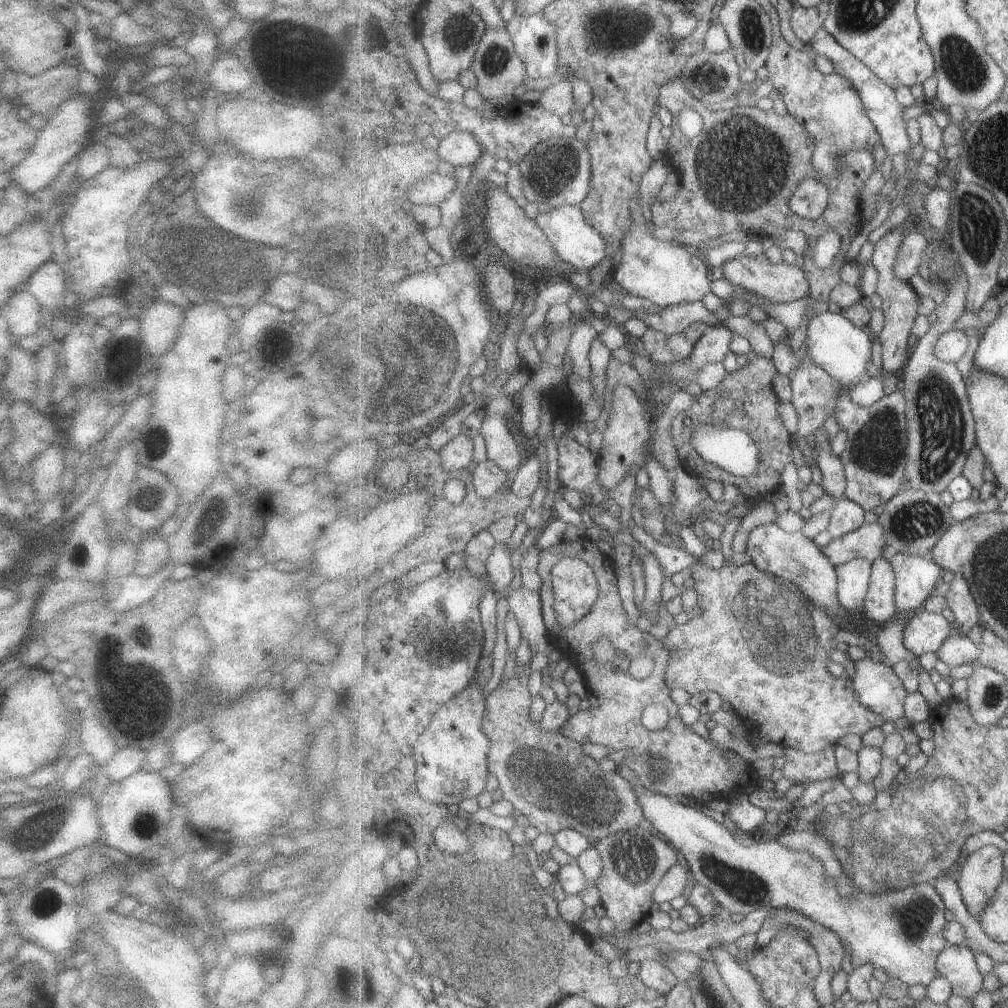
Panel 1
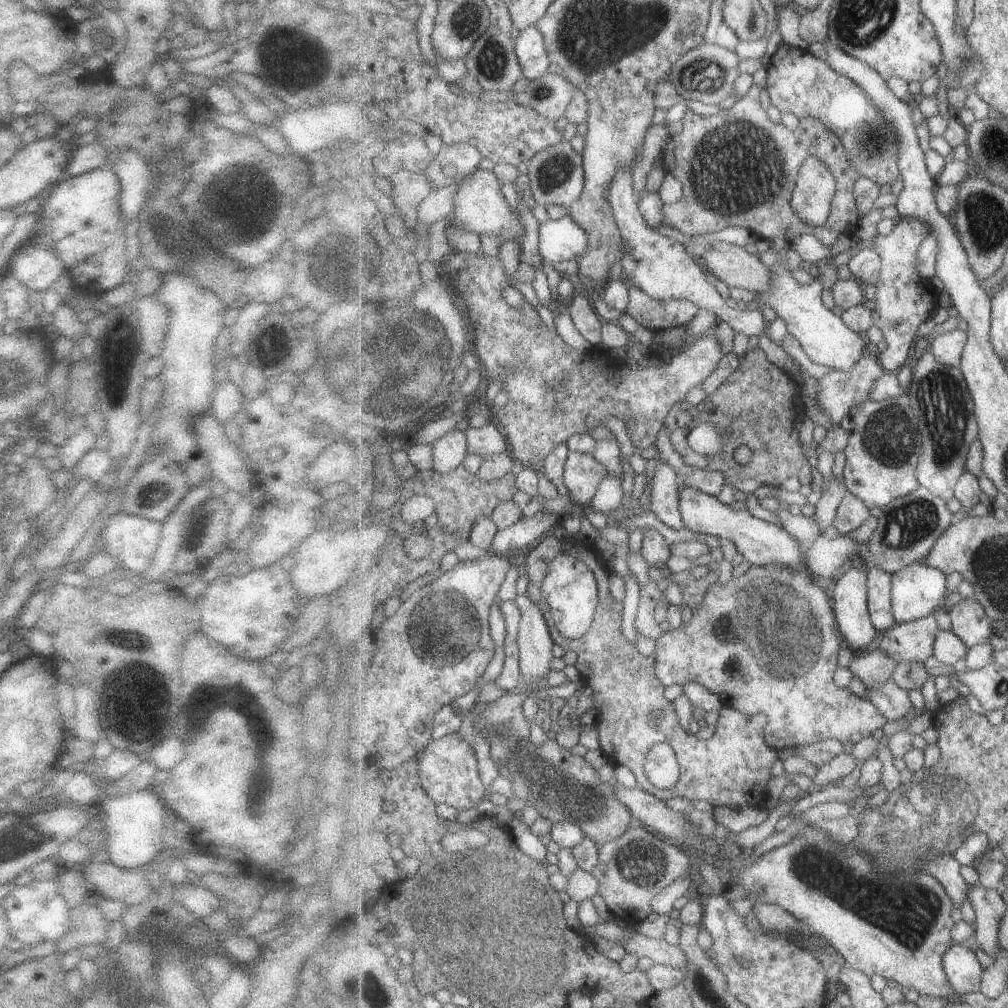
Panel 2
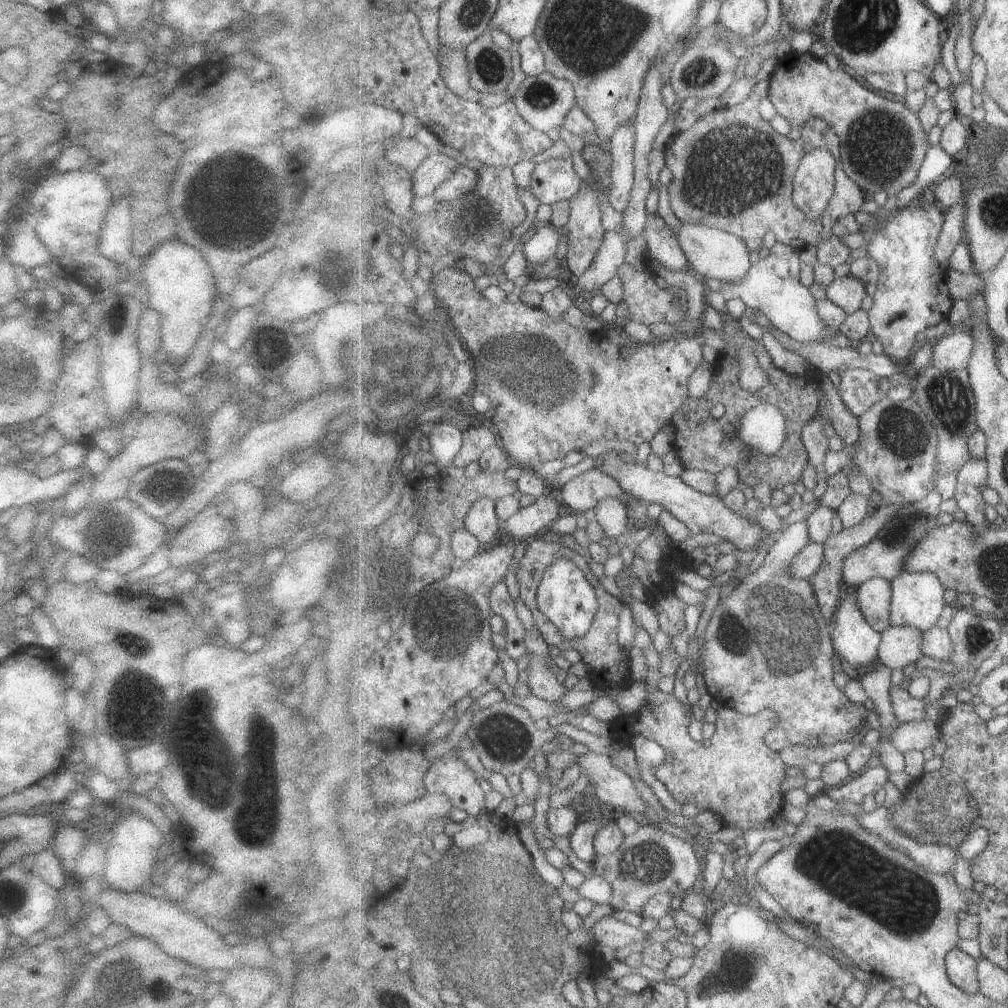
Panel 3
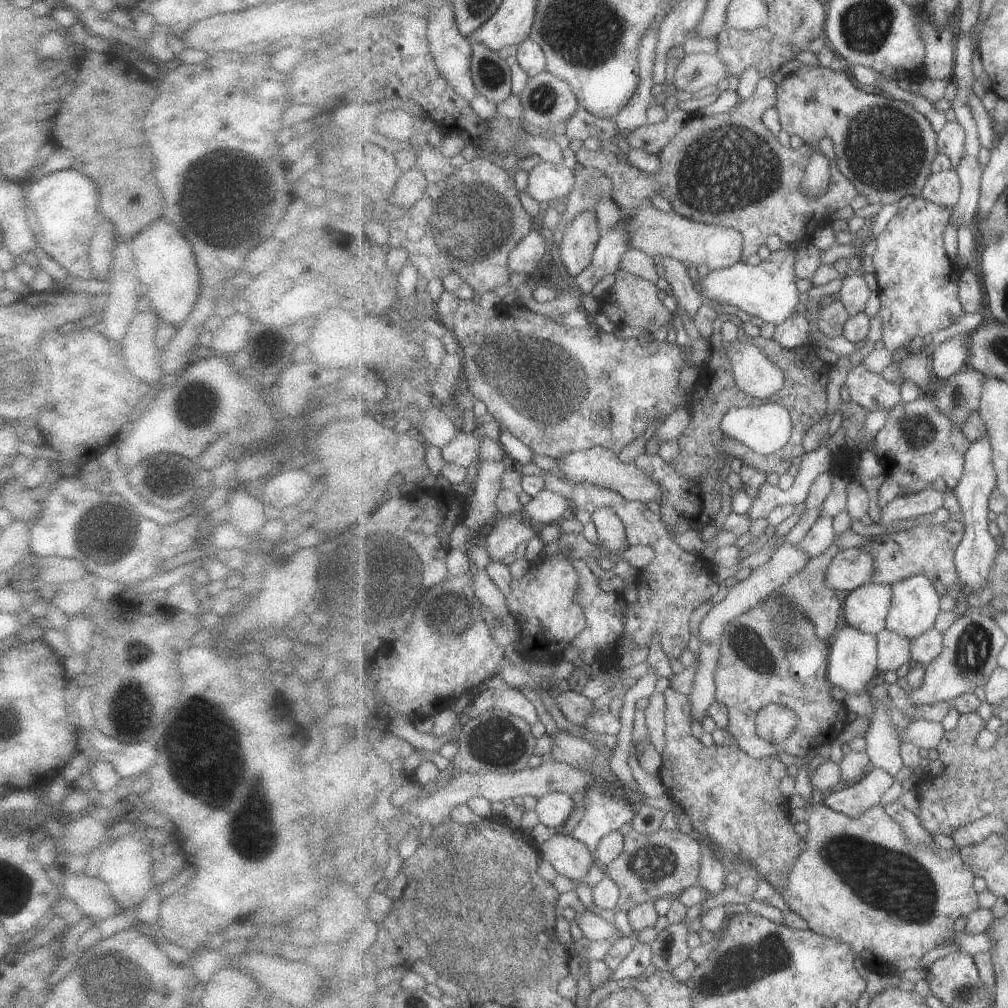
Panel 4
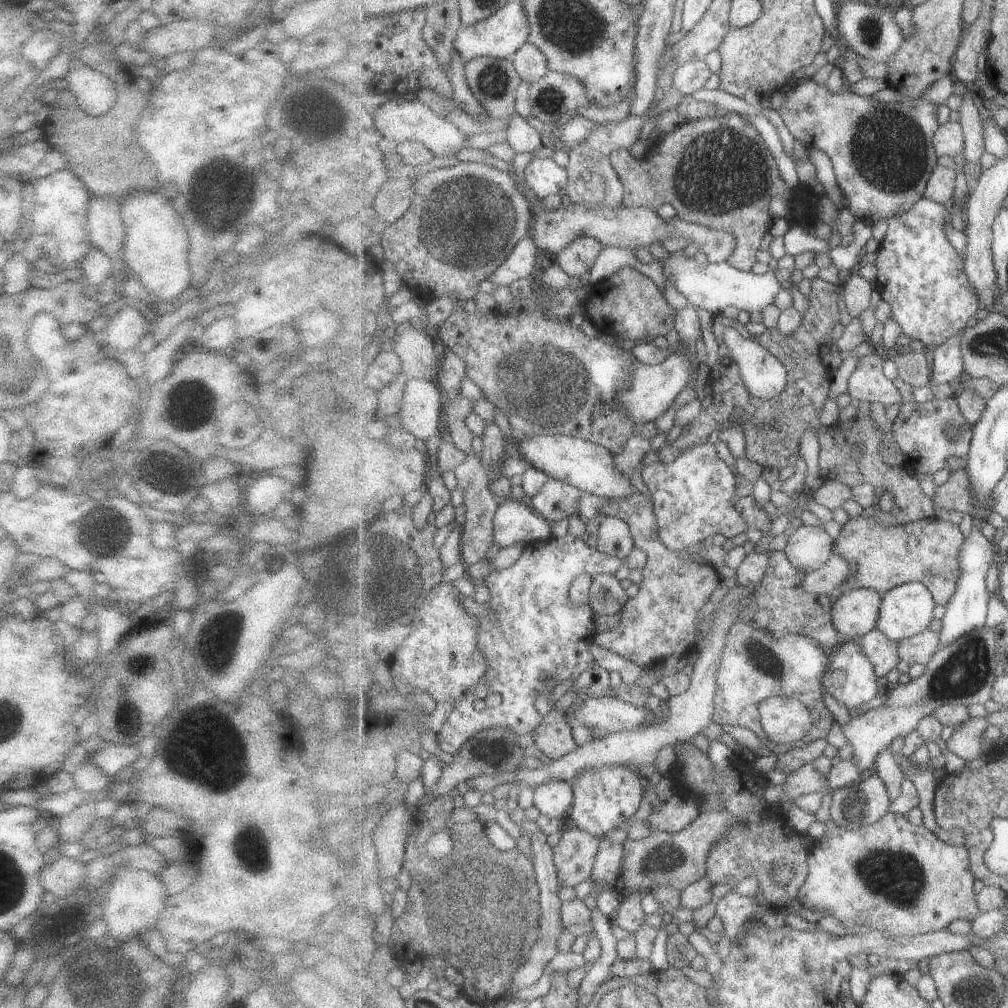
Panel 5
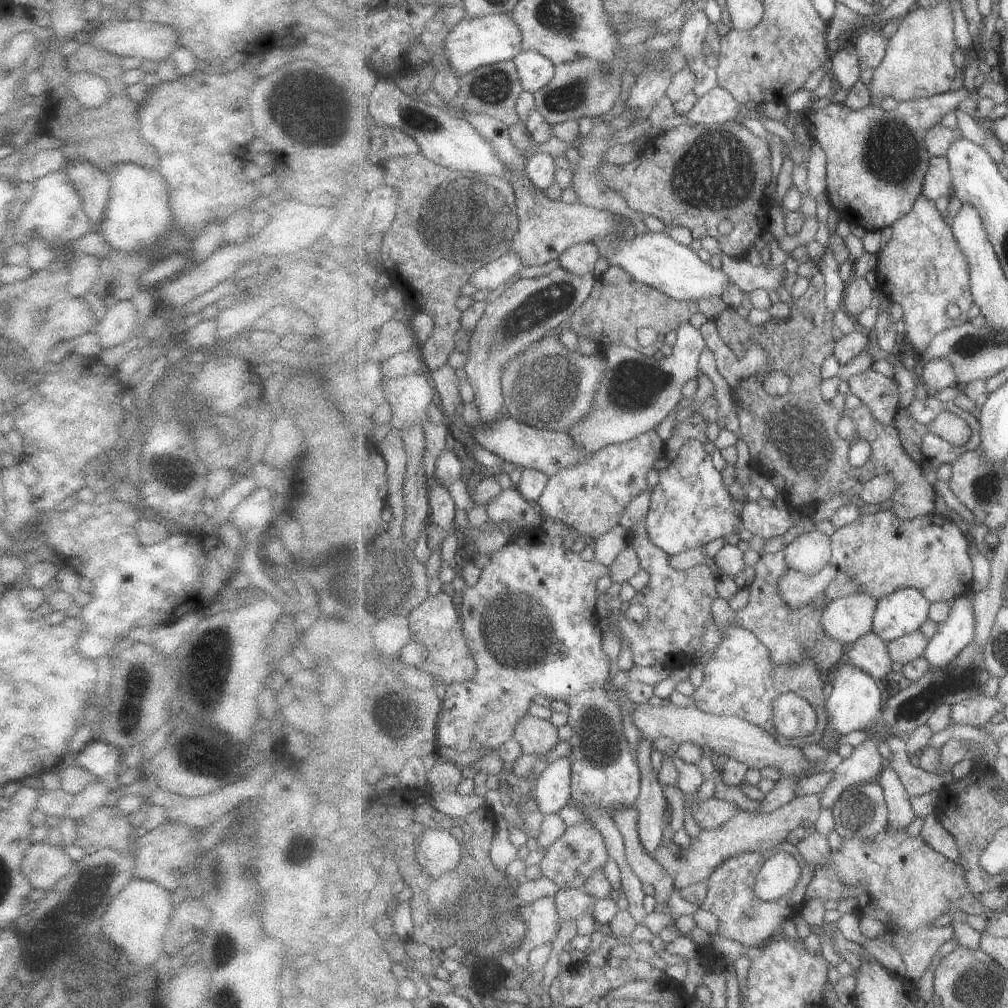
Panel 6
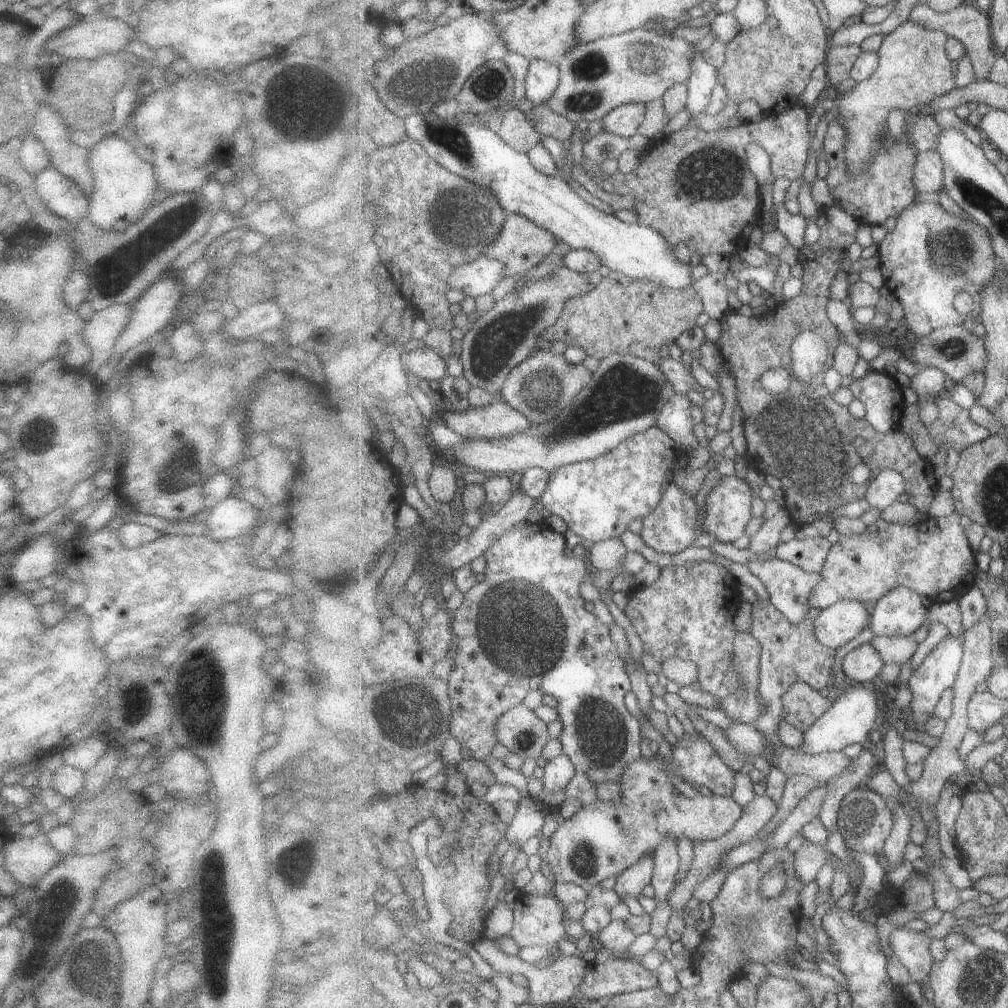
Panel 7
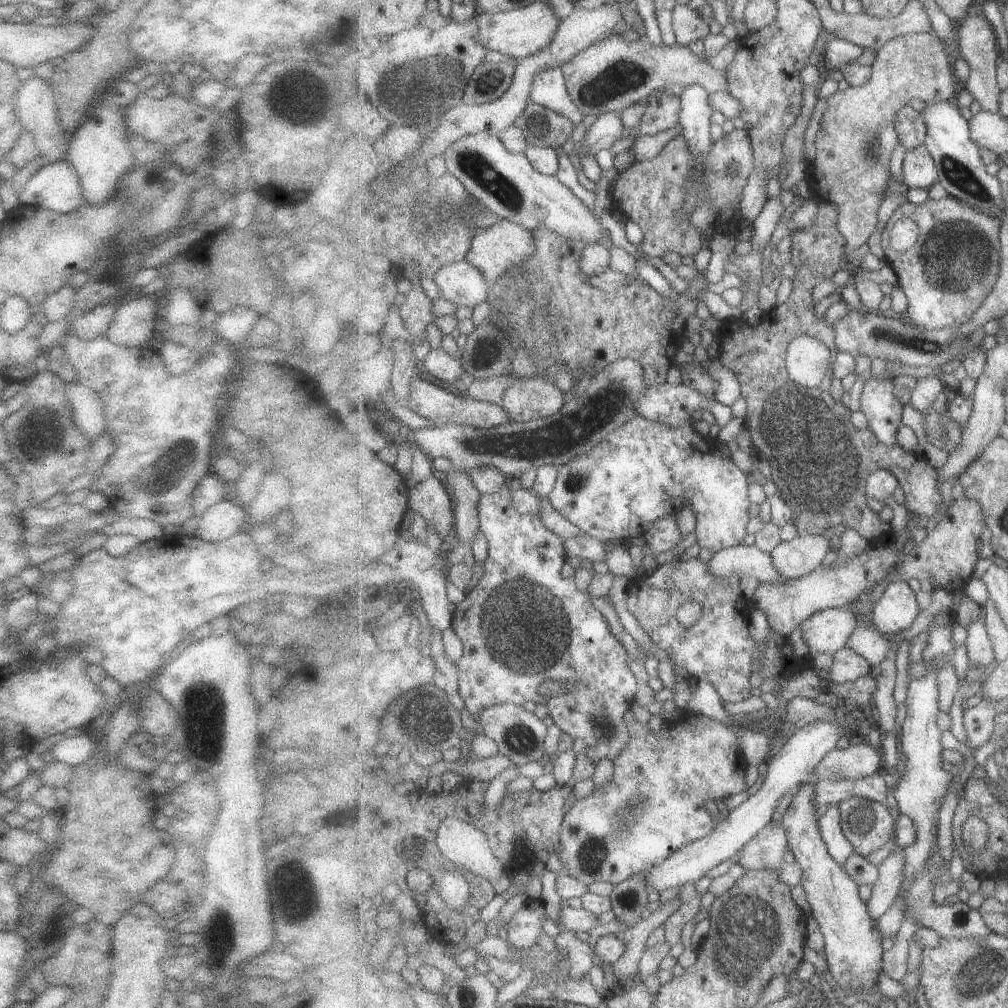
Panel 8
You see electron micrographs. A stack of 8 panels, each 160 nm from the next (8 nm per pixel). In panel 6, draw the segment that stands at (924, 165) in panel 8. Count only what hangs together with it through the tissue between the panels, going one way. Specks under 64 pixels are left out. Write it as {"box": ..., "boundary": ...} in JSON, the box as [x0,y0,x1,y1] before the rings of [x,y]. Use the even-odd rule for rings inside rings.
{"box":[922,155,953,201],"boundary":[[[946,155],[932,157],[924,178],[922,194],[932,201],[941,197],[950,198],[953,193],[950,172],[950,162]]]}

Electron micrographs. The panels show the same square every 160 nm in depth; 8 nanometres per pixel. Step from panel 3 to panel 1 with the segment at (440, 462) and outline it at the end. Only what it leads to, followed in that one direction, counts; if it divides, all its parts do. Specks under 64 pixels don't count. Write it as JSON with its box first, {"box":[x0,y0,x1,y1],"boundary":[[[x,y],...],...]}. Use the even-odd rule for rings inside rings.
{"box":[440,432,473,471],"boundary":[[[462,432],[441,448],[440,460],[445,470],[470,471],[473,466],[473,439]]]}

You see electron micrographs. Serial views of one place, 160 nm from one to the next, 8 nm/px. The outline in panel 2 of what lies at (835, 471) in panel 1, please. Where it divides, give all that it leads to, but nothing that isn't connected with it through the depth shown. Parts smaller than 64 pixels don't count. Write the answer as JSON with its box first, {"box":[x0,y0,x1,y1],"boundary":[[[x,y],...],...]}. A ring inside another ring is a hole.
{"box":[812,476,847,533],"boundary":[[[833,476],[829,481],[827,490],[815,505],[815,512],[812,516],[821,533],[834,526],[839,505],[847,493],[846,481],[840,481]]]}

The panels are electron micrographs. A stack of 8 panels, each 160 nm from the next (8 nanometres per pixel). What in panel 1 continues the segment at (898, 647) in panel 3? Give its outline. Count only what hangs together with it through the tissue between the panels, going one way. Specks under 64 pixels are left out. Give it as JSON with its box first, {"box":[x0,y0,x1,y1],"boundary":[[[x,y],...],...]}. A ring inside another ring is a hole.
{"box":[904,610,955,656],"boundary":[[[920,610],[907,623],[904,644],[916,656],[927,652],[936,654],[955,630],[955,625],[948,613],[934,614]]]}

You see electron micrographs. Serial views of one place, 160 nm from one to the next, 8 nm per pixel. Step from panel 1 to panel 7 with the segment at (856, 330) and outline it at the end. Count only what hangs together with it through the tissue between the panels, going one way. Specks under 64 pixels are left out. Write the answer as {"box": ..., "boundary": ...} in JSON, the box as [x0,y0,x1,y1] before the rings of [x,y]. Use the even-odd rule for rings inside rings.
{"box":[407,110,695,290],"boundary":[[[433,110],[409,116],[407,136],[421,142],[429,156],[433,156],[449,172],[469,178],[491,191],[508,215],[518,214],[530,218],[549,229],[571,249],[589,249],[597,253],[603,264],[611,270],[633,278],[649,279],[673,290],[691,287],[695,281],[691,278],[693,266],[679,264],[674,248],[660,232],[638,222],[626,224],[613,214],[607,215],[596,210],[569,186],[567,180],[539,172],[527,153],[511,148],[498,132],[466,123],[458,117],[442,119]]]}

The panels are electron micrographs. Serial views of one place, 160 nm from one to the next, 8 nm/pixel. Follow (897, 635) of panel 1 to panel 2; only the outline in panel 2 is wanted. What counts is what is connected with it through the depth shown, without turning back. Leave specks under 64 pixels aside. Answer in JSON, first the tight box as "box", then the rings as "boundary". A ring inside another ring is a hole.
{"box":[849,649,899,689],"boundary":[[[881,649],[856,655],[849,668],[865,684],[867,689],[884,685],[895,672],[899,663]]]}

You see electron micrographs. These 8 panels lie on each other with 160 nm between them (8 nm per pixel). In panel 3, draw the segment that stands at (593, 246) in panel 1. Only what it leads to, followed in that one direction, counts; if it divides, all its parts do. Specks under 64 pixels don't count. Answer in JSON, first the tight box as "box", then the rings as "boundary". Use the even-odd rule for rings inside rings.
{"box":[522,225,563,267],"boundary":[[[555,225],[540,227],[522,246],[528,263],[532,267],[545,264],[549,258],[555,256],[561,240],[563,232]]]}

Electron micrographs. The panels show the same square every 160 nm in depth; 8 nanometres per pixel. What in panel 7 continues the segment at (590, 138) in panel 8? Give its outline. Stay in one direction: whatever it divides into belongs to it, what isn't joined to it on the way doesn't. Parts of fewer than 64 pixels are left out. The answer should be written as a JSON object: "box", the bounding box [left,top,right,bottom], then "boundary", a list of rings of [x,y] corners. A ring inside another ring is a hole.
{"box":[602,103,646,137],"boundary":[[[641,103],[618,106],[602,118],[603,131],[620,137],[632,137],[638,132],[638,126],[644,119],[645,111],[646,105]]]}

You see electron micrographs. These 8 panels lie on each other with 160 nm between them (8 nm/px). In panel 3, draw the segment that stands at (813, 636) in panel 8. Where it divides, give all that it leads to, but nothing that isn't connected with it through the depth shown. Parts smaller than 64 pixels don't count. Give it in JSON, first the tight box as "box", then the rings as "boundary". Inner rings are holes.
{"box":[856,577,892,632],"boundary":[[[874,577],[863,582],[856,591],[857,604],[869,625],[876,632],[888,631],[892,627],[892,582]]]}

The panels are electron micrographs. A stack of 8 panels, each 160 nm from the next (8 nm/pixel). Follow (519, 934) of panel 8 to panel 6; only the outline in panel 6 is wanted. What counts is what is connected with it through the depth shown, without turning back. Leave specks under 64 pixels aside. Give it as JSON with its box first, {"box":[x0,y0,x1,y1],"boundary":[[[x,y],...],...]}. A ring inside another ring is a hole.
{"box":[512,896,560,970],"boundary":[[[554,896],[541,897],[530,903],[518,902],[518,907],[526,926],[526,935],[512,950],[513,965],[526,970],[531,950],[557,938],[560,916]]]}

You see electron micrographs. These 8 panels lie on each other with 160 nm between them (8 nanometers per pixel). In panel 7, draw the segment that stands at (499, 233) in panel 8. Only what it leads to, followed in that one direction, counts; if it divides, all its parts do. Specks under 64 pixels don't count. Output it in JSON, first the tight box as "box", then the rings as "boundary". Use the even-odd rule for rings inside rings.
{"box":[482,214,560,278],"boundary":[[[512,214],[508,215],[504,226],[501,227],[500,234],[484,248],[482,254],[504,264],[503,278],[512,277],[536,267],[549,253],[554,251],[557,242],[560,242],[560,240],[552,232],[549,232],[549,229],[543,228],[526,216]]]}

